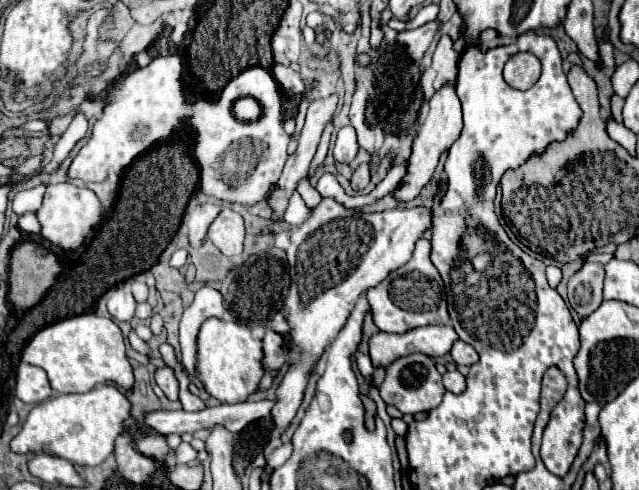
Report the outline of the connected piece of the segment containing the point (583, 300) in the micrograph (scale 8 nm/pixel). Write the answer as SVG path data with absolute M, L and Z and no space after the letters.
M586 261L568 281L568 301L582 319L602 305L602 277L602 265Z

